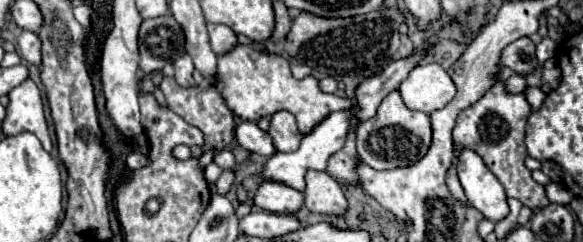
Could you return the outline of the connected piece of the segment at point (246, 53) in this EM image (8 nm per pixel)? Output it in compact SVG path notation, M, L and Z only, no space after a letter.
M236 44L232 50L218 54L214 86L232 114L240 120L260 120L262 116L270 116L276 110L288 110L294 114L302 134L312 130L312 126L316 126L316 122L326 118L332 110L344 110L352 104L346 98L322 92L314 76L296 80L290 72L290 62L284 56L274 52L258 52L246 44Z

